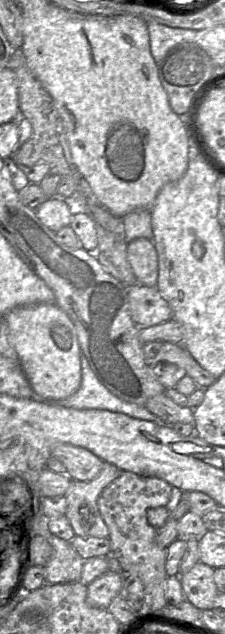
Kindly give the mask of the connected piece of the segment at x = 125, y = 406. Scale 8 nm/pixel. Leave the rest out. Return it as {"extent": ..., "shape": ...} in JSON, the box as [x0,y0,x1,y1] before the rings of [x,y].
{"extent":[49,352,161,422],"shape":[[[81,352],[81,385],[72,396],[59,400],[49,401],[74,409],[98,409],[124,413],[130,417],[149,422],[161,422],[157,416],[150,413],[145,407],[125,402],[113,395],[97,378],[90,368],[87,358]]]}

